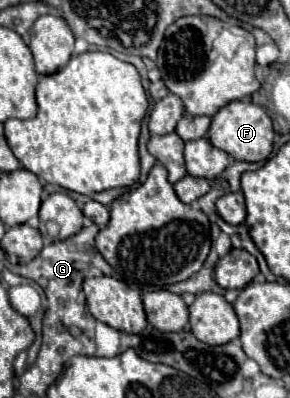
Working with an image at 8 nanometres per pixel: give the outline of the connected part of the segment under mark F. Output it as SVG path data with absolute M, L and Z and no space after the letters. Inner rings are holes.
M233 100L211 118L209 140L213 146L227 152L235 160L261 162L267 160L273 150L273 124L263 106L257 106L251 100Z

